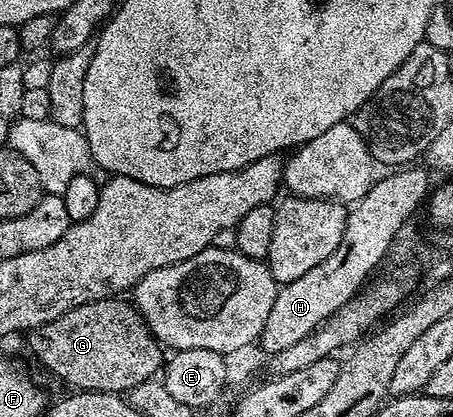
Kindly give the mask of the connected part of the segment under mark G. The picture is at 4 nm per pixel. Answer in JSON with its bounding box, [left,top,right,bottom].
[29,298,165,393]

